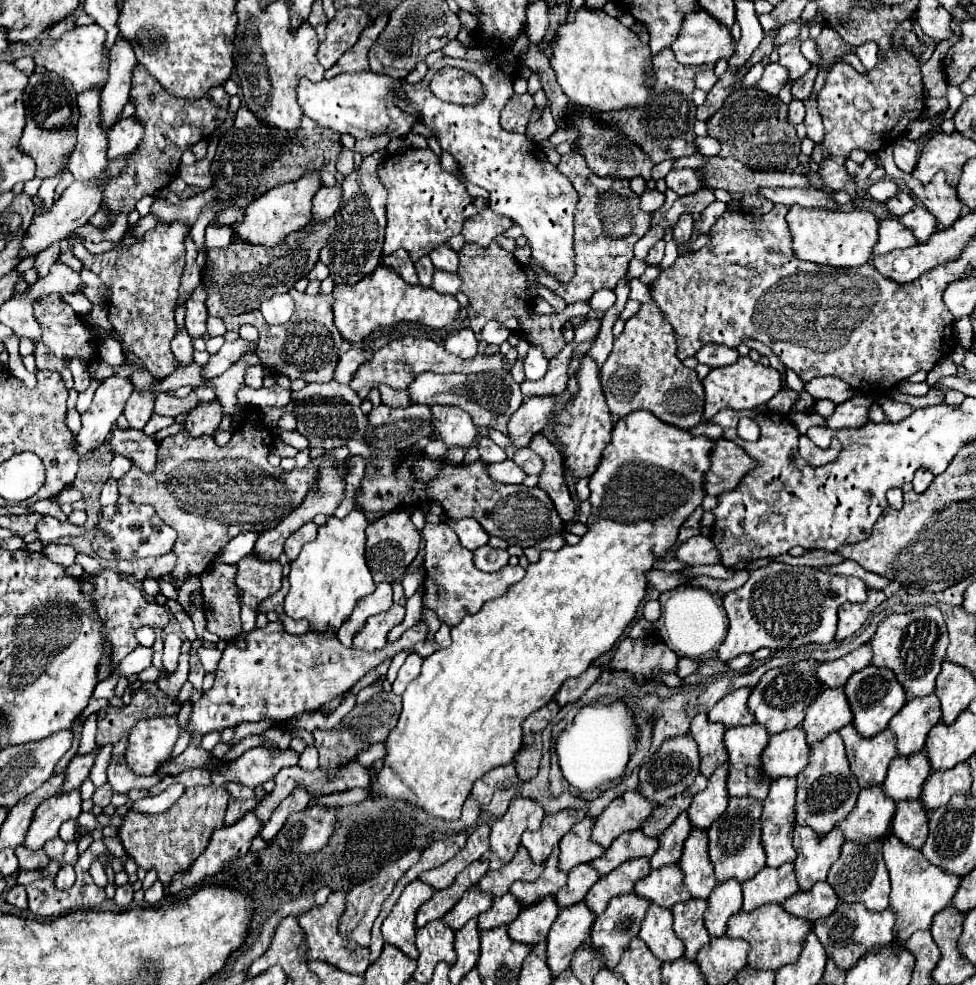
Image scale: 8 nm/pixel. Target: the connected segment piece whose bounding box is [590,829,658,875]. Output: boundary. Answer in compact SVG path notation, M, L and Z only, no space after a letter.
M640 829L626 831L626 833L622 833L620 837L614 839L610 849L606 849L606 853L602 857L598 857L590 863L602 875L608 875L610 871L614 871L624 861L630 861L630 859L636 859L636 857L652 857L656 849L658 849L658 839L646 837Z

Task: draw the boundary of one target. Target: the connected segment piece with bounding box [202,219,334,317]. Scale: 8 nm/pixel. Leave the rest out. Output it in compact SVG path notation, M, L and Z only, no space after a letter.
M324 219L316 223L310 233L290 233L282 243L274 247L250 245L240 237L234 237L228 247L208 249L206 265L202 267L202 285L208 291L206 309L208 315L226 317L240 315L254 309L260 309L262 301L270 299L276 293L288 293L294 283L306 277L318 261L320 249L326 245L328 237L334 231L334 219Z

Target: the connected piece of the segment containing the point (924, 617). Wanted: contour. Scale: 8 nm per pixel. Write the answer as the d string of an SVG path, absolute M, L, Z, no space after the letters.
M924 607L906 615L886 617L878 625L878 631L872 637L870 645L874 651L872 663L878 667L892 669L898 681L906 687L908 699L934 693L936 677L938 677L940 665L946 657L946 647L948 647L946 623L938 607Z

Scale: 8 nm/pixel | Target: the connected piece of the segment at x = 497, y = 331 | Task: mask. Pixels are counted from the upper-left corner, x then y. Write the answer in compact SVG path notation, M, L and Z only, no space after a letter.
M488 323L480 333L480 341L488 345L502 345L508 339L508 335L510 331L506 331L506 327L502 327L500 323Z

